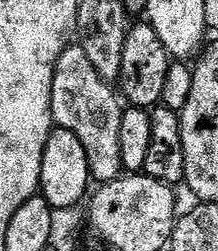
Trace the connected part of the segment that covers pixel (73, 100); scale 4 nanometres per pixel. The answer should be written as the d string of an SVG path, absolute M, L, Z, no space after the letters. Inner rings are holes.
M68 46L63 49L55 63L55 77L51 87L51 118L58 127L69 130L81 142L87 152L87 165L96 181L116 180L124 175L118 134L124 113L119 108L120 97L111 89L90 65L82 46Z

